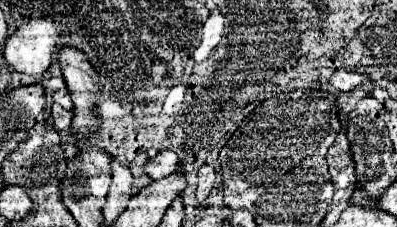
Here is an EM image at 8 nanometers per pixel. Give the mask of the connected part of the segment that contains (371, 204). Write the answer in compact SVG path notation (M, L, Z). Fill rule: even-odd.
M356 185L356 189L354 189L354 193L352 193L352 197L350 197L350 203L352 205L358 205L358 207L368 207L368 209L380 209L380 197L370 197L364 189L362 189L362 185Z

